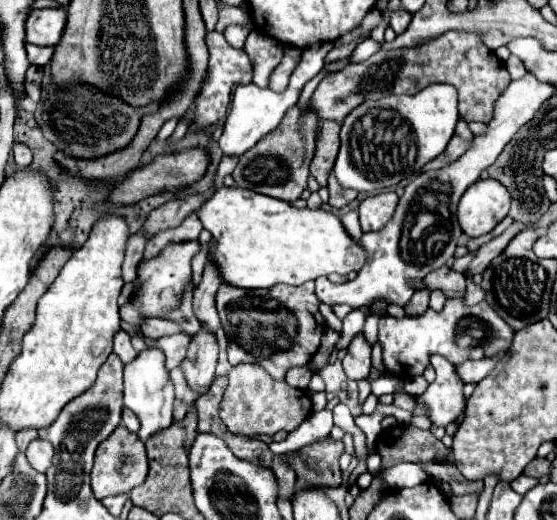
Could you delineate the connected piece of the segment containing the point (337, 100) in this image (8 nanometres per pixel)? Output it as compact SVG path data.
M445 32L435 40L423 44L423 48L411 48L403 52L379 50L369 60L351 64L339 72L325 76L313 92L309 106L315 108L319 118L343 122L345 116L365 100L377 100L389 94L415 94L433 82L453 84L459 92L459 114L465 120L487 122L493 116L493 104L497 96L507 88L509 74L505 64L475 36L463 36L461 32Z

